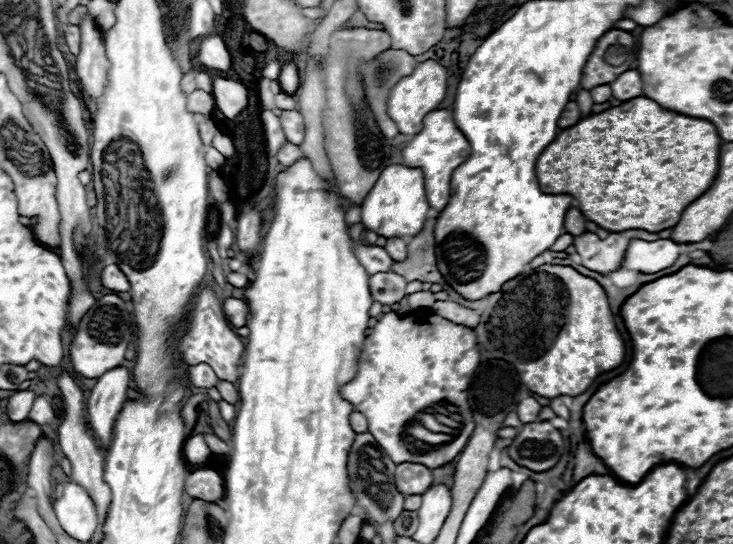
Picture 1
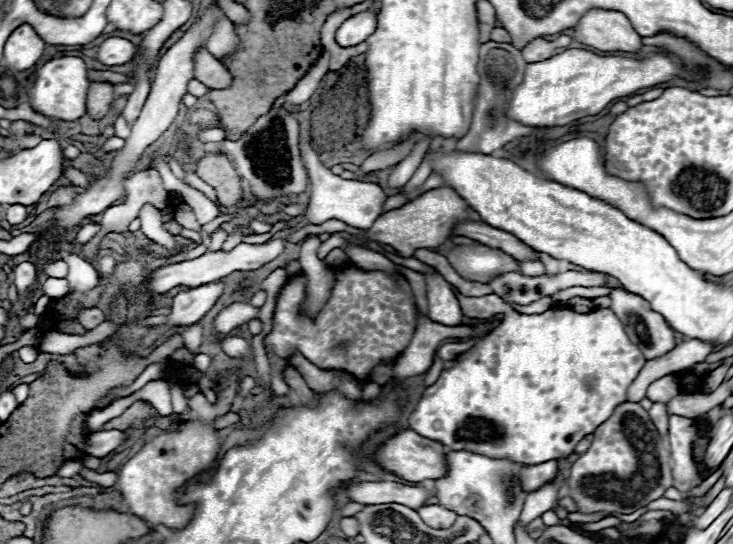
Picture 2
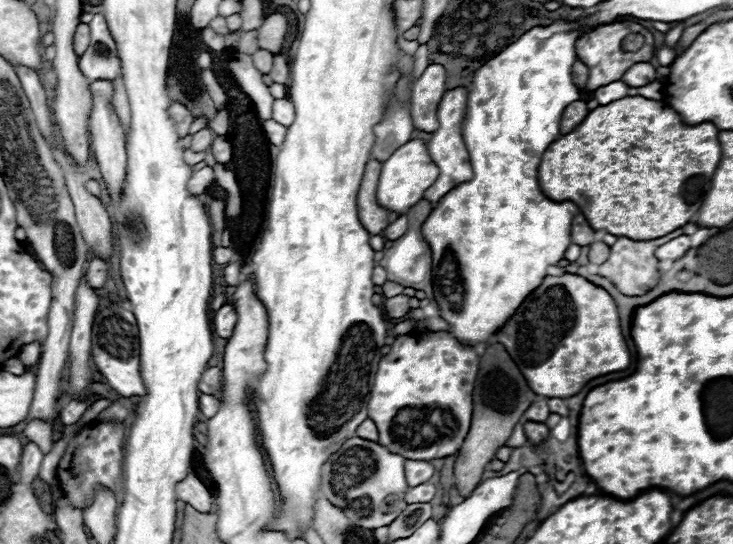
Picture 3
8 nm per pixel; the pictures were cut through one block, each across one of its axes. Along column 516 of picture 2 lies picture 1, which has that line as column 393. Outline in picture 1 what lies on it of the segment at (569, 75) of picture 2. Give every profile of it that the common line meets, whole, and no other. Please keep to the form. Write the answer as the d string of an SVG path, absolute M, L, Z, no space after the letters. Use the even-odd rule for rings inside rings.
M424 60L414 68L414 72L410 76L400 78L400 82L396 82L396 86L392 86L390 96L388 96L388 116L396 122L396 126L402 134L414 136L422 130L424 116L428 112L436 110L438 104L446 96L446 80L448 80L448 72L442 64L438 64L434 60Z

